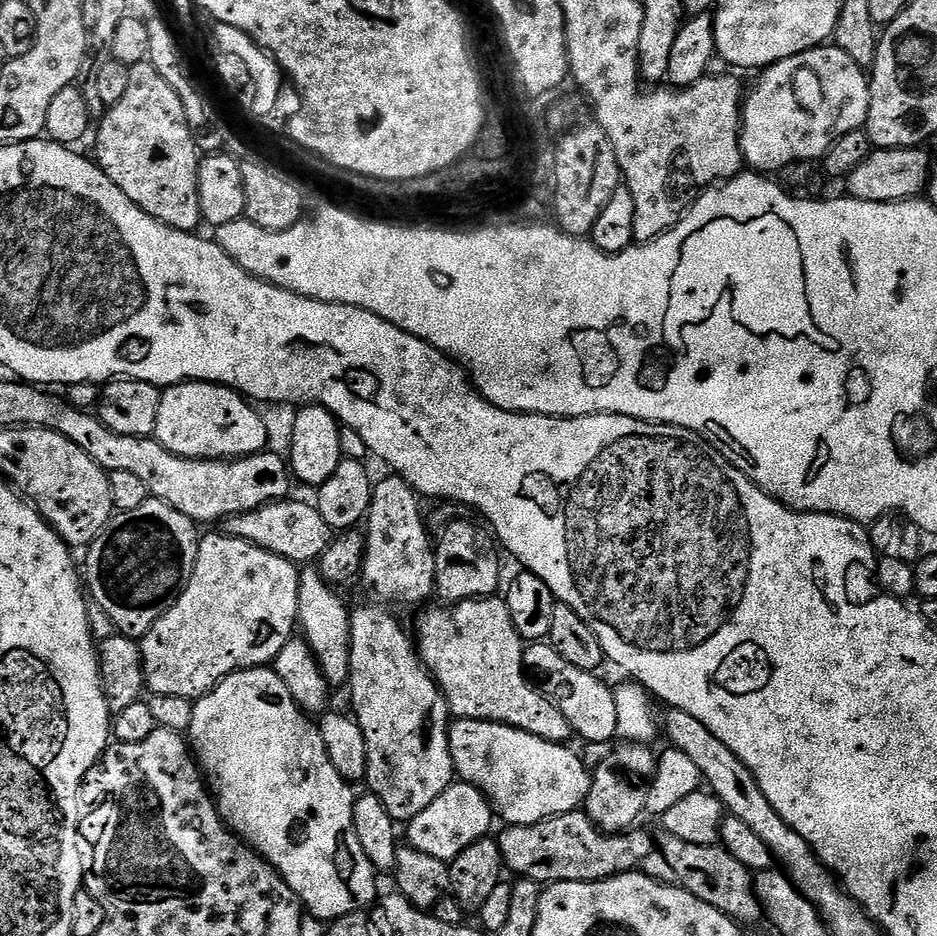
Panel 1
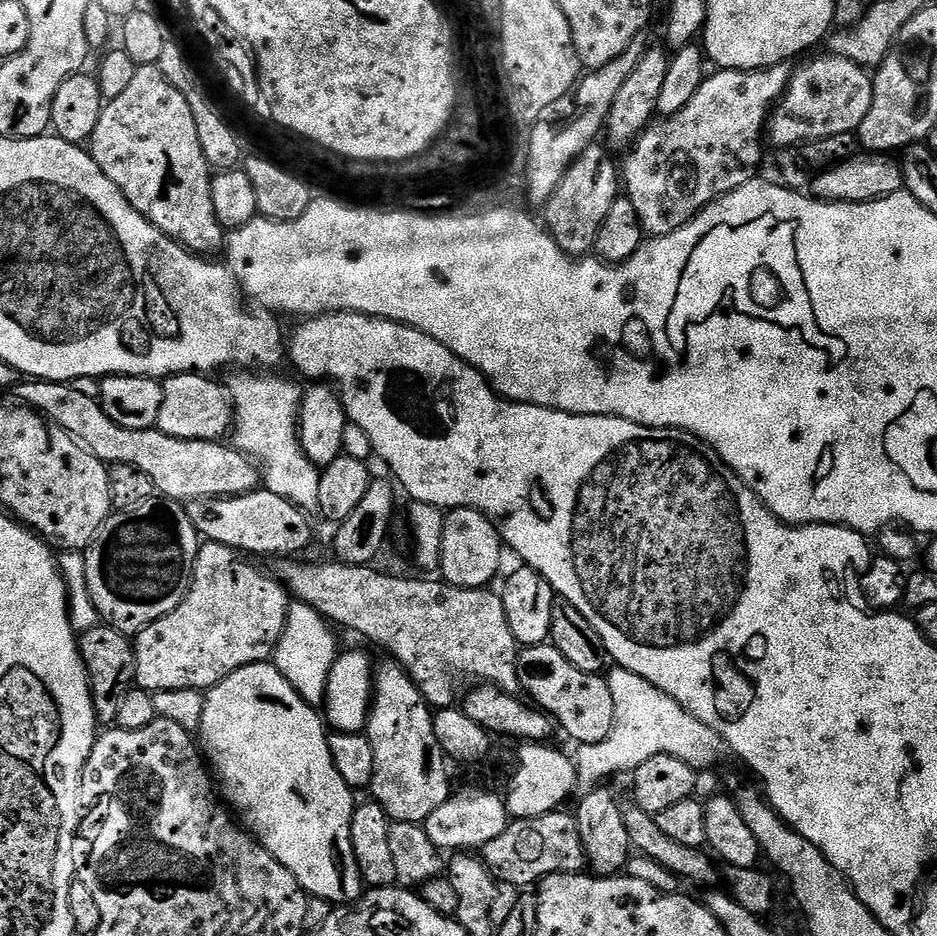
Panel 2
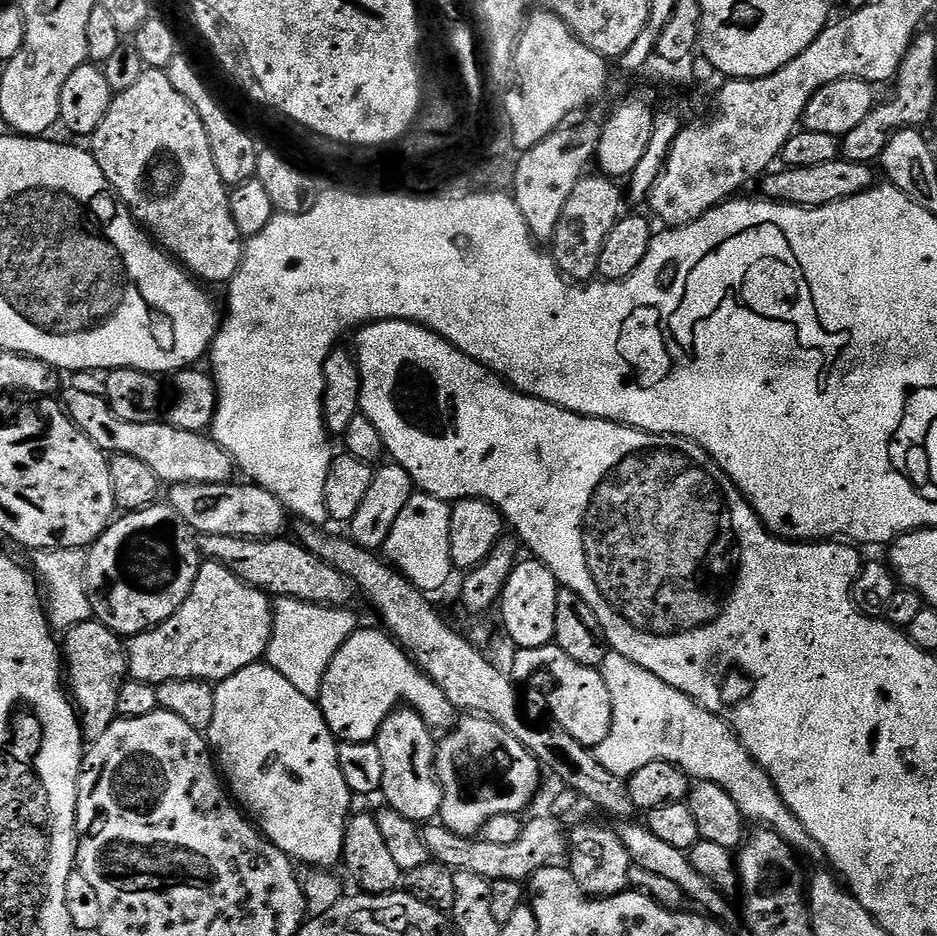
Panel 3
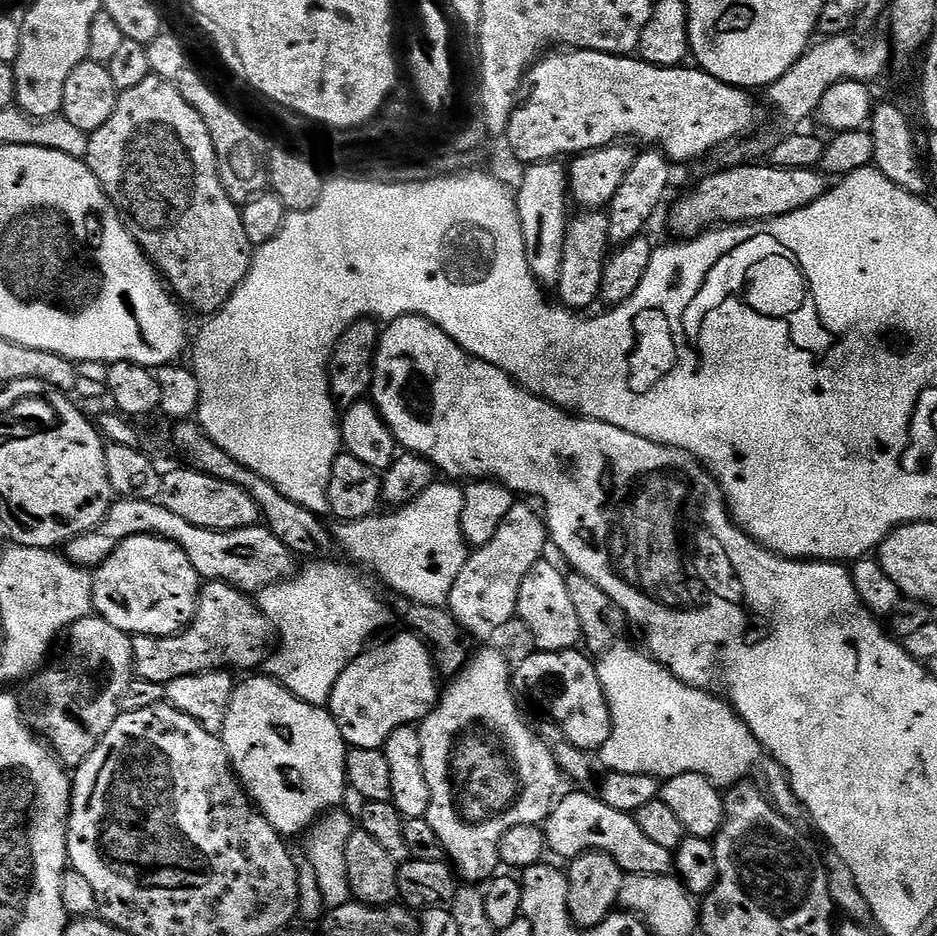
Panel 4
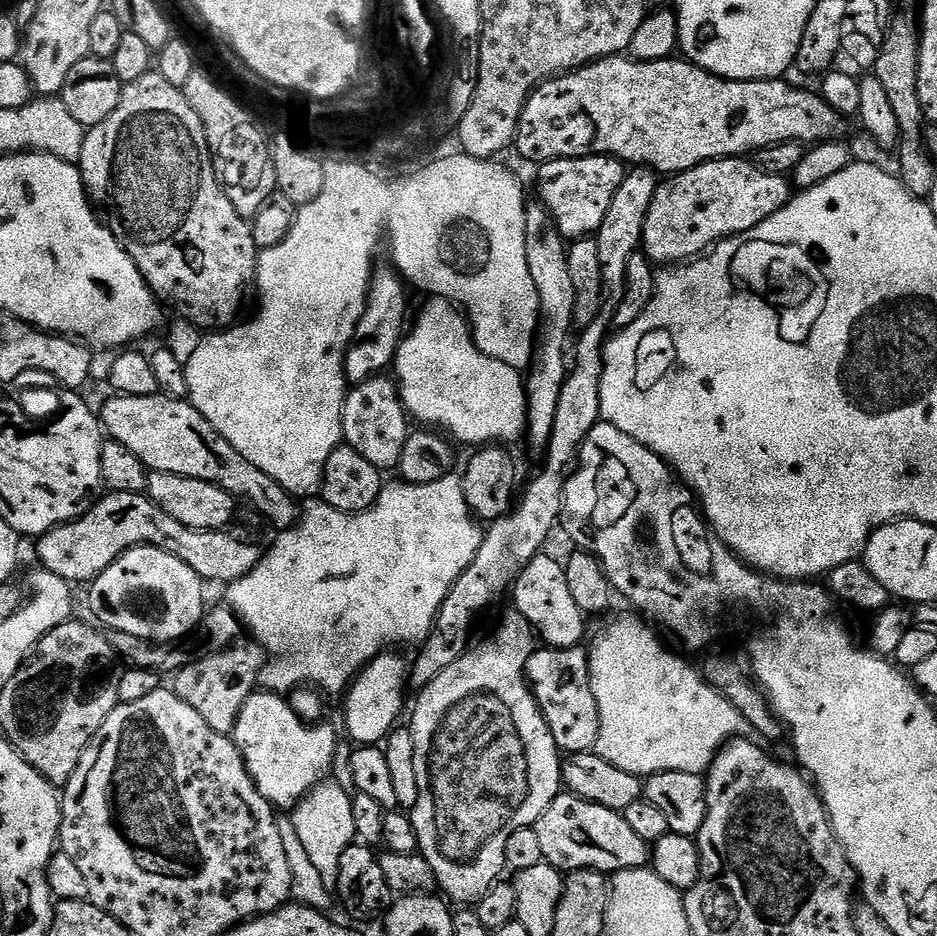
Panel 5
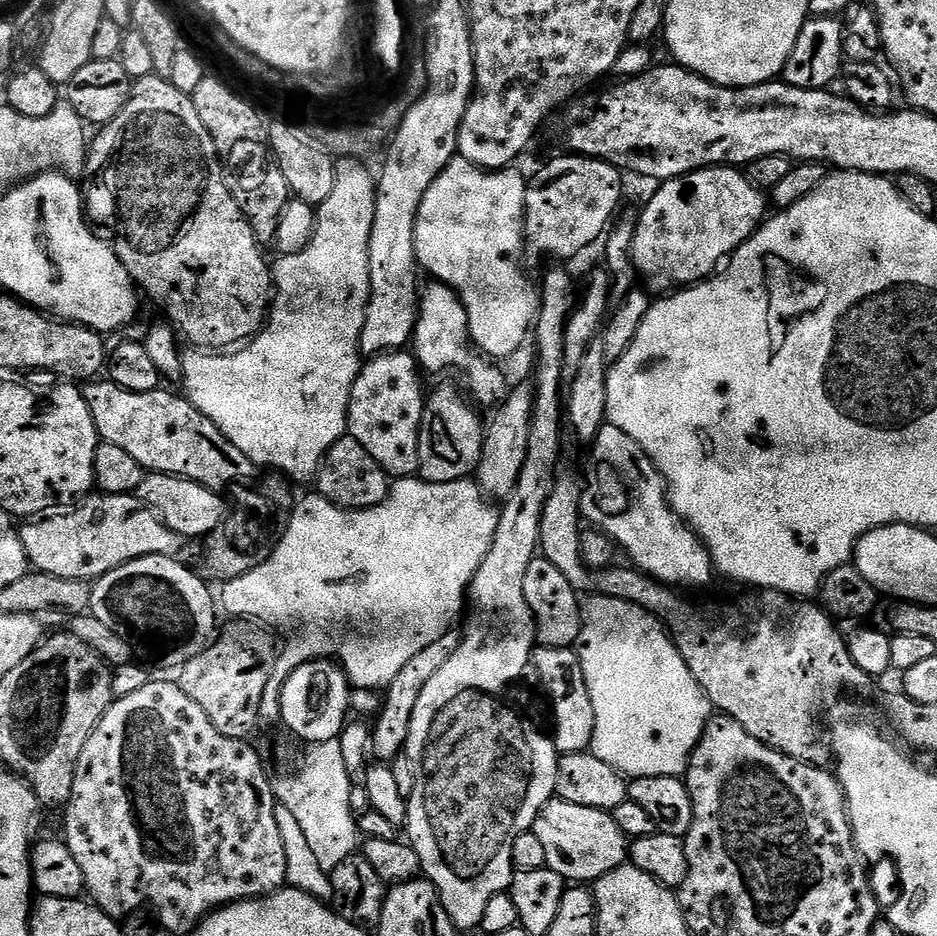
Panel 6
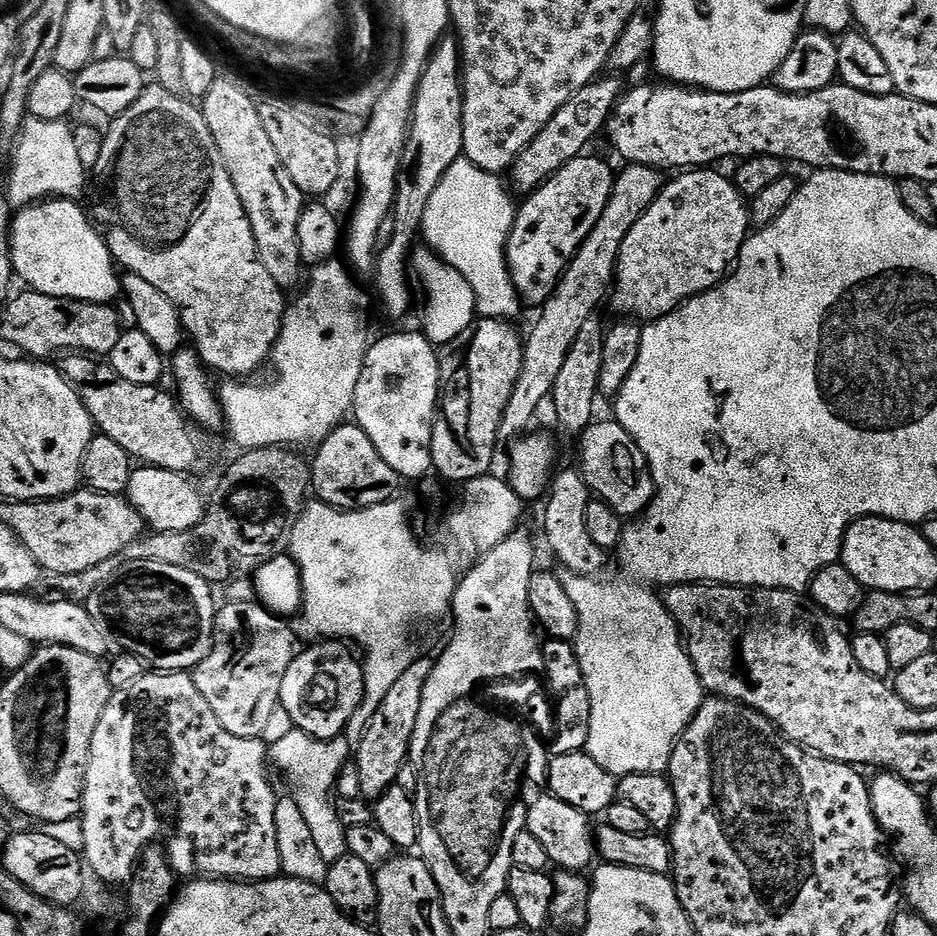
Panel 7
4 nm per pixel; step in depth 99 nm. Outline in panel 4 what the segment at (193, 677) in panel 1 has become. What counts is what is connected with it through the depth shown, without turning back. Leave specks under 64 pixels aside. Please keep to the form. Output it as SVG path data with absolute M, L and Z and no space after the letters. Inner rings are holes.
M217 580L205 583L200 589L200 602L196 605L196 616L192 619L192 623L184 629L183 632L177 632L175 636L132 636L132 666L135 675L146 678L146 682L158 682L159 684L169 684L174 678L186 678L190 674L198 674L199 672L218 672L221 670L232 670L232 667L236 668L252 668L248 670L256 670L256 668L265 663L266 653L268 648L268 636L270 640L270 625L259 610L259 607L255 603L252 604L245 593L239 592L238 589L232 588L229 584L223 584Z

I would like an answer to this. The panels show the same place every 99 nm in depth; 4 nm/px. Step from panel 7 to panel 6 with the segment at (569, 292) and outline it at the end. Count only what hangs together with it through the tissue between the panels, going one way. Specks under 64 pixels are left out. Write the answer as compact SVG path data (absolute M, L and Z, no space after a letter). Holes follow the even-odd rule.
M531 383L520 384L517 388L515 385L495 409L497 412L496 417L492 420L492 425L490 423L487 425L480 455L478 483L481 490L489 497L508 497L518 482L520 471L526 462L526 446L530 442L530 422L535 397L536 394Z

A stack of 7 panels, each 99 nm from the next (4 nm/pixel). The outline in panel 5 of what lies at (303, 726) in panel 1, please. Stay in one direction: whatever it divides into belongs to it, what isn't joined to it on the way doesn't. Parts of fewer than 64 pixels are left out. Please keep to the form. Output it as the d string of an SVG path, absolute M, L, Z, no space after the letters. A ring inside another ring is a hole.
M257 690L244 703L240 720L236 723L234 739L244 755L244 761L248 763L248 769L258 790L271 802L273 809L294 809L316 785L328 776L326 775L328 771L333 771L338 741L336 741L335 730L324 723L305 723L292 708L291 703L283 695L274 692Z

